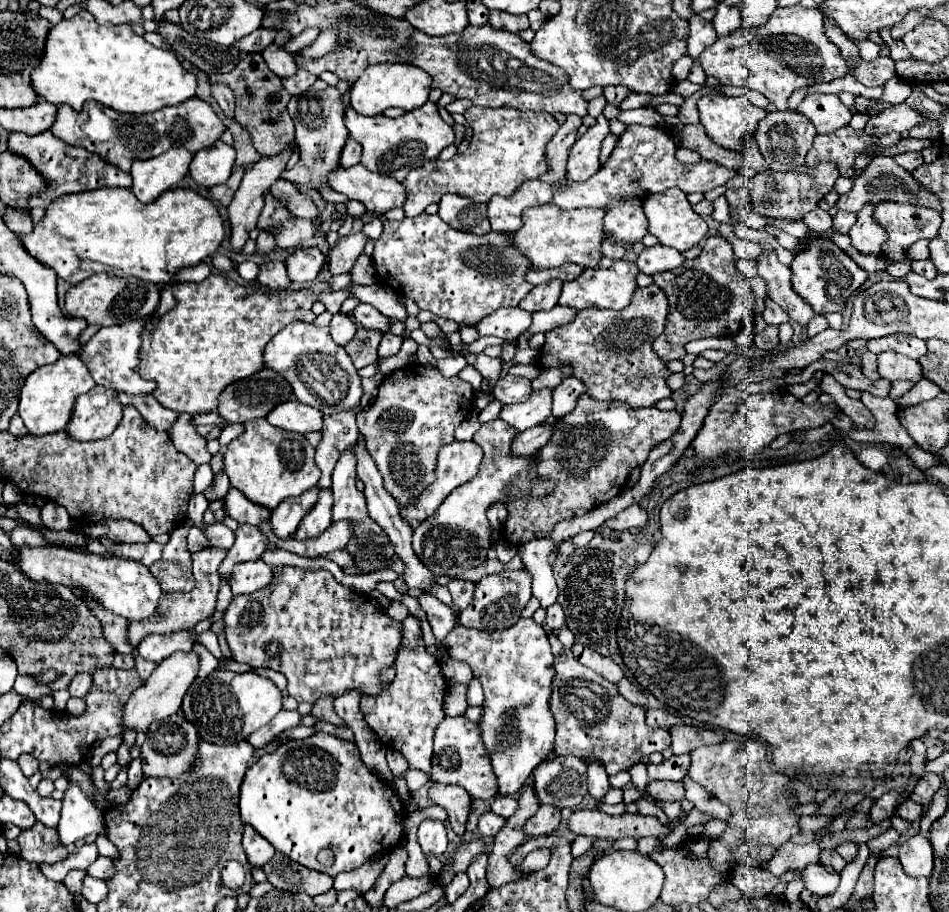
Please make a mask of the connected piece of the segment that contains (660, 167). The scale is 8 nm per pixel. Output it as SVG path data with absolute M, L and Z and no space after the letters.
M630 125L618 139L616 149L610 159L600 165L600 169L584 183L572 185L564 193L556 193L552 203L560 209L582 209L596 207L604 209L604 229L602 229L602 255L610 259L622 259L626 253L626 243L634 245L642 241L648 231L646 215L642 203L648 195L662 193L670 187L678 187L684 193L706 193L714 187L726 185L738 173L730 171L714 161L700 161L694 165L684 165L676 159L676 145L672 131L660 127L642 127Z

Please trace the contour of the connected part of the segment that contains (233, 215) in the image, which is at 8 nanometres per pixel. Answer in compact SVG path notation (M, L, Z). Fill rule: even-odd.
M290 149L290 151L278 153L278 157L262 157L256 165L252 165L252 167L246 169L242 183L240 183L238 191L234 193L232 203L228 205L228 217L230 217L230 223L232 223L232 239L230 239L230 243L232 243L232 247L236 251L240 251L244 247L244 243L248 239L248 233L256 227L258 215L260 215L262 207L264 207L264 195L270 191L270 185L280 179L280 175L286 169L286 163L292 157L292 153L294 151Z

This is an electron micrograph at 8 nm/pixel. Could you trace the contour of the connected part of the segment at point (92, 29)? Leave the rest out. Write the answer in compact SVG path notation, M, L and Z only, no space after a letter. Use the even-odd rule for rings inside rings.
M80 11L72 19L62 19L50 29L42 63L32 71L32 85L40 99L54 105L66 103L74 109L82 109L86 101L98 101L106 107L116 109L118 113L144 115L146 111L158 111L170 105L180 105L182 101L196 97L198 81L194 73L182 67L174 53L146 43L130 29L130 25L98 25L92 13Z

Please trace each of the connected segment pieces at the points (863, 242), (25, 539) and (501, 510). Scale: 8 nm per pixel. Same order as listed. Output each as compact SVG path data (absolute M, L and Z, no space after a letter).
M866 205L858 213L858 221L848 233L852 239L852 247L862 255L878 255L882 243L886 241L886 231L872 221L872 211L874 205Z
M18 527L18 529L14 529L14 531L10 533L10 539L12 539L12 545L14 545L14 547L20 547L20 545L24 545L24 543L28 543L28 545L48 545L48 541L44 541L44 539L38 535L38 531L34 531L34 529L30 529L30 527Z
M492 505L488 509L488 521L490 525L494 525L494 529L500 529L506 521L506 505Z

